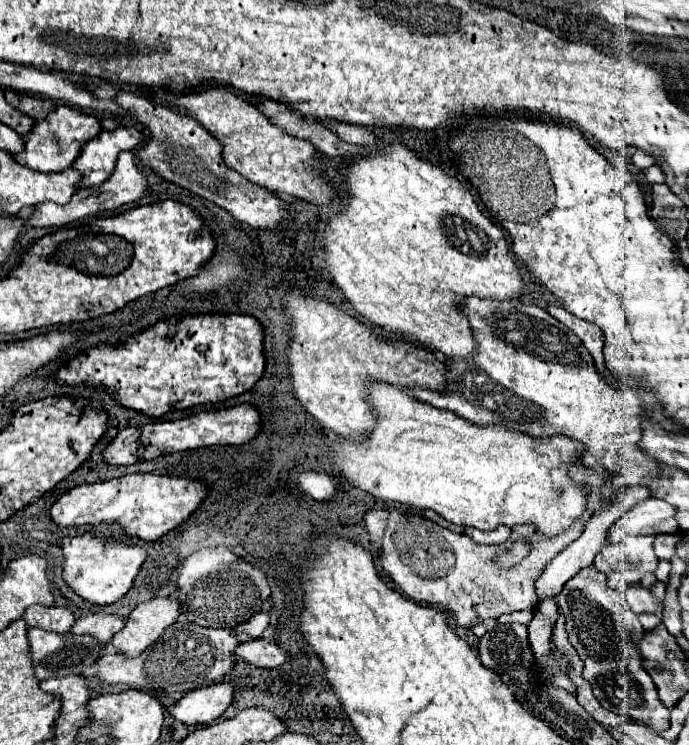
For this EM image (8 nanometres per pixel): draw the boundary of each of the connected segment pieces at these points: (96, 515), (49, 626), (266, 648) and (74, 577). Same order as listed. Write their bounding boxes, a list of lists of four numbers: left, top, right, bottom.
[[50,474,208,542],[24,606,74,634],[234,638,288,668],[62,532,146,606]]

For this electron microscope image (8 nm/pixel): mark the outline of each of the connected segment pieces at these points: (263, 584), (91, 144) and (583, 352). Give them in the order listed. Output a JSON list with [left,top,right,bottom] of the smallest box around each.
[[178,548,270,630],[72,126,142,188],[404,296,660,602]]

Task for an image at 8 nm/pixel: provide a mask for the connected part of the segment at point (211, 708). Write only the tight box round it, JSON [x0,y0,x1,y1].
[170,682,234,726]

